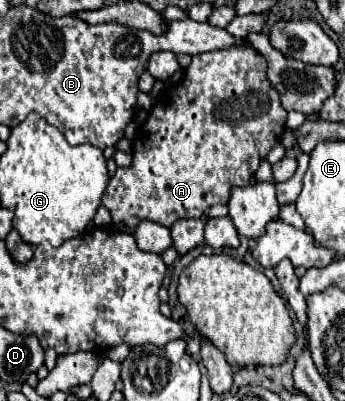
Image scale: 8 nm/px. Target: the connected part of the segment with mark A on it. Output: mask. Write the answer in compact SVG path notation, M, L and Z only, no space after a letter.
M248 44L192 56L184 78L154 100L142 132L138 128L132 140L132 166L118 168L104 192L102 204L110 210L114 226L124 224L134 230L146 218L170 228L178 218L202 218L206 208L226 204L232 186L248 186L268 150L280 142L286 130L288 112L280 104L280 94L268 82L266 68L266 58Z

